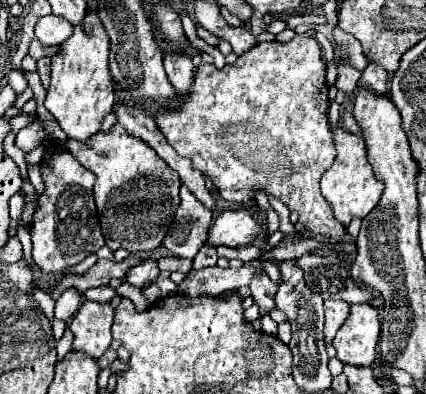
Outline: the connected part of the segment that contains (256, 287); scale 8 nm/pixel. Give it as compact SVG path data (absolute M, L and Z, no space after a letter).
M259 275L253 279L253 283L249 285L251 289L251 297L253 303L259 307L259 317L269 315L277 305L273 301L275 293L277 293L277 285L267 277L267 275Z

